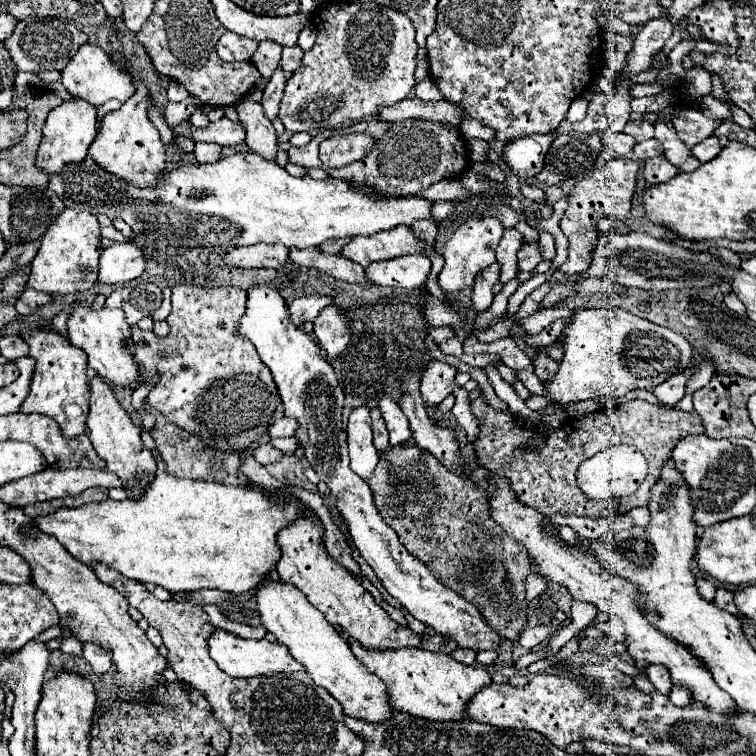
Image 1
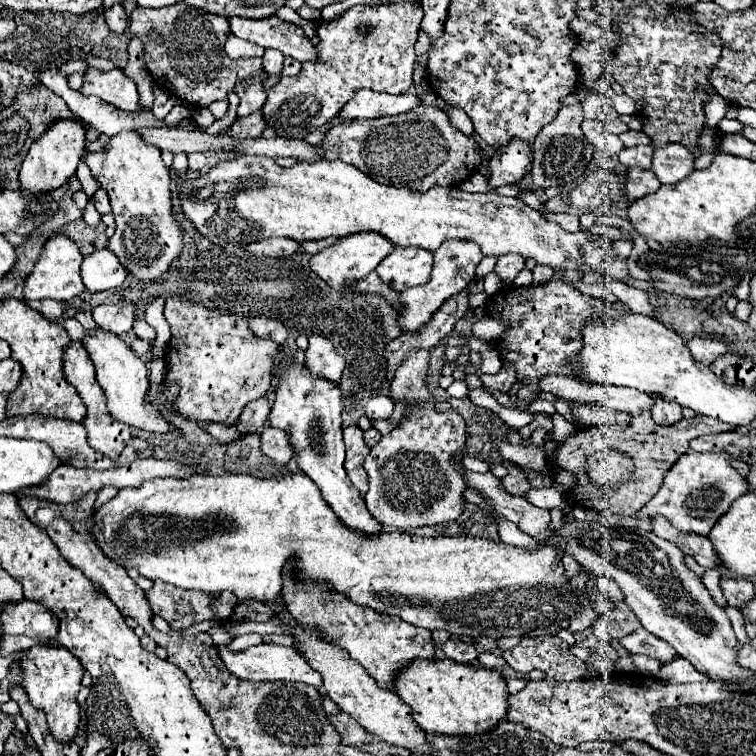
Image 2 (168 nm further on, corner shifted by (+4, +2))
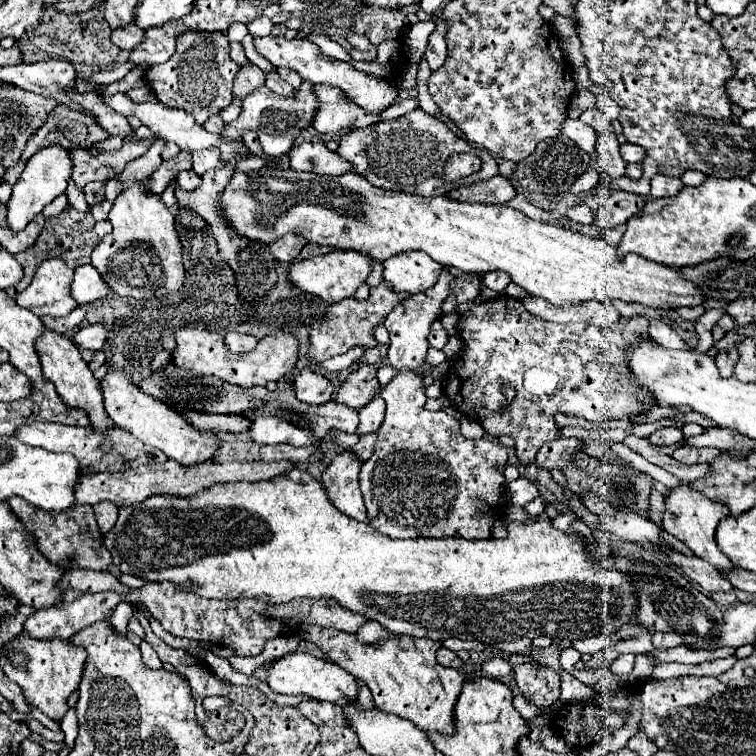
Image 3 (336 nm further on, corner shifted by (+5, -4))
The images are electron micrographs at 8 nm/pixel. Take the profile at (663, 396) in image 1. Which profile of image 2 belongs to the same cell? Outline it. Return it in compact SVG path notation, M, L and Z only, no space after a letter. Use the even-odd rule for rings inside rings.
M654 398L654 406L652 406L652 418L654 422L658 422L658 426L672 426L674 422L682 420L682 406L678 406L676 402L668 402L662 398Z

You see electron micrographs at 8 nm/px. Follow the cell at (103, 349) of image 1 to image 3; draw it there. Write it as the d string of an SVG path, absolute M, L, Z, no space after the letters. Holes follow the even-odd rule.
M109 370L101 378L101 394L103 394L105 412L111 416L111 420L119 428L131 432L135 438L139 438L147 446L159 448L161 452L165 452L169 458L177 460L179 464L191 466L191 464L207 462L217 452L219 440L213 434L197 432L193 426L189 426L183 420L183 416L179 416L167 404L141 392L139 386L133 384L133 380L123 370Z

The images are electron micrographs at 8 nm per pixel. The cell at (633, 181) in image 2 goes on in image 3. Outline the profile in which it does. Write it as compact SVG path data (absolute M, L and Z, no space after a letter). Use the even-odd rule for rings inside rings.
M613 190L611 196L607 198L607 202L603 204L603 208L599 210L595 224L601 230L615 228L619 224L625 224L637 212L641 212L643 206L645 206L643 196L633 194L633 192L625 192L625 190Z

